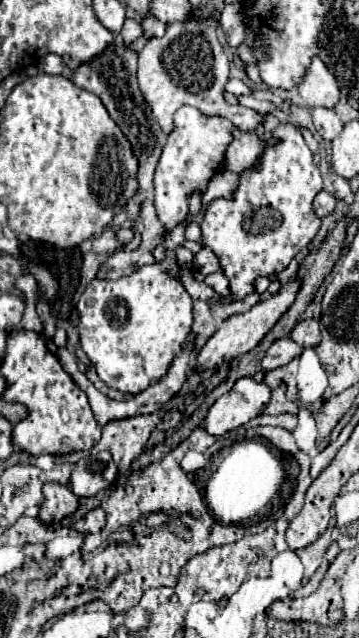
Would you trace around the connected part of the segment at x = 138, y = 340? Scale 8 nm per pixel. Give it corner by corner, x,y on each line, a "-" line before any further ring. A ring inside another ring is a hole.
178,225
166,239
164,247
168,257
156,265
144,265
136,269
130,277
120,277
116,281
100,281
94,279
86,285
80,301
78,301
78,331
80,331
80,345
88,359
92,361
98,377
112,389
138,395
150,383
156,383
166,373
168,365
172,363
174,355
182,349
182,343
192,327
192,299
186,289
176,281
178,263
174,259
174,247
184,243
186,225

